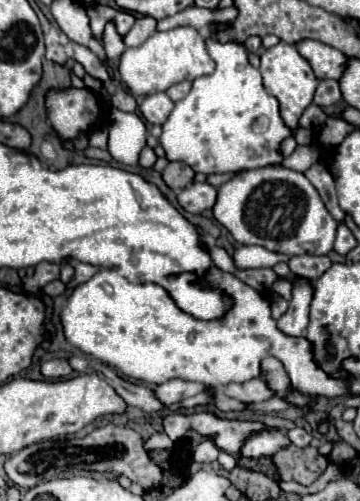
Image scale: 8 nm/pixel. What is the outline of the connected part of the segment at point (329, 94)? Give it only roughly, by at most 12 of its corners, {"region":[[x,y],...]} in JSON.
{"region":[[320,80],[314,104],[330,106],[342,100],[336,80]]}

